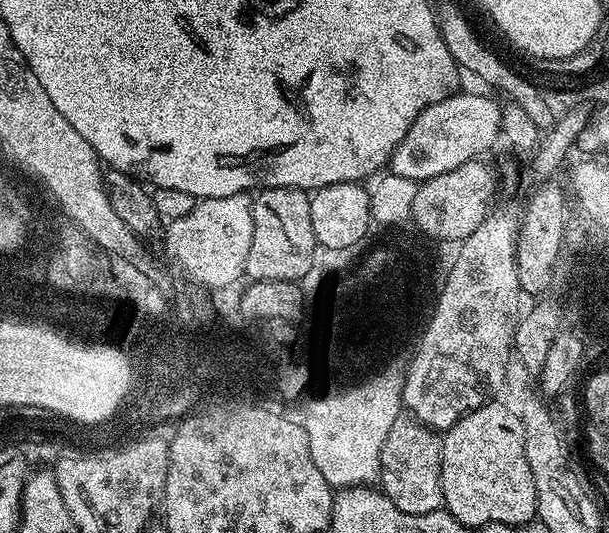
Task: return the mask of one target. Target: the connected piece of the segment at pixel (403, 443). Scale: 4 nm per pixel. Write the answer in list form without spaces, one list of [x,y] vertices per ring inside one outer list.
[[[400,417],[393,421],[389,437],[385,437],[385,445],[381,445],[378,482],[383,494],[397,505],[397,509],[401,509],[401,513],[424,515],[443,507],[442,456],[443,440],[434,430],[414,417]]]

